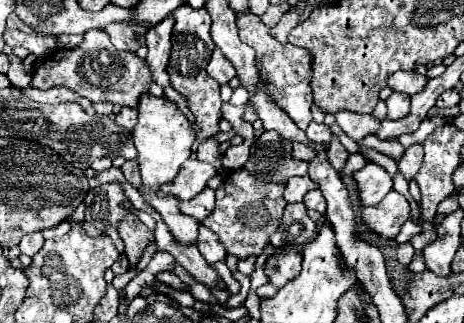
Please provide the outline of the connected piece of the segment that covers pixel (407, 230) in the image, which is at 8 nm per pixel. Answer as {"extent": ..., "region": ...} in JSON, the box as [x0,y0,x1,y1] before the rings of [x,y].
{"extent":[395,213,424,244],"region":[[[420,213],[419,220],[414,220],[413,218],[409,218],[404,225],[402,225],[399,234],[395,238],[395,241],[398,244],[408,242],[410,238],[416,234],[423,232],[421,226],[419,224],[424,221],[422,215]]]}

